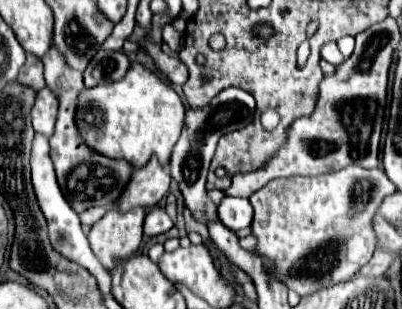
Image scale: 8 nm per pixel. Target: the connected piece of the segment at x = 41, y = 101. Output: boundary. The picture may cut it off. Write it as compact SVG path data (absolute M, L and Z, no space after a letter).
M42 88L36 94L36 102L32 106L32 126L38 134L52 136L54 132L54 122L56 122L56 112L58 112L58 100L56 96L48 90Z

